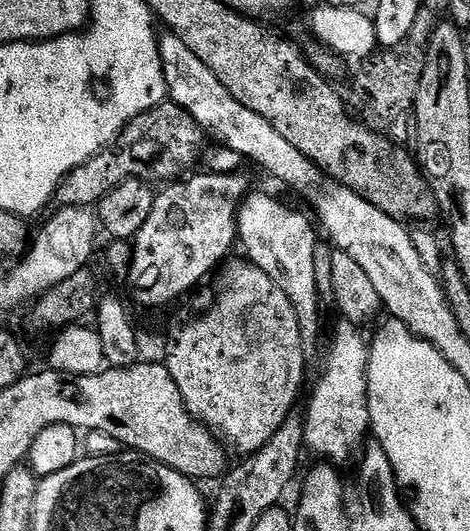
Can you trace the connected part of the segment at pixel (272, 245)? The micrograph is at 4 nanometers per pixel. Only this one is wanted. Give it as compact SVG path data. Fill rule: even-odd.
M248 195L239 206L238 243L243 244L246 259L259 267L275 283L280 292L289 298L299 319L304 337L311 338L319 332L319 307L321 301L313 274L313 250L317 243L317 228L310 215L290 212L271 196Z

